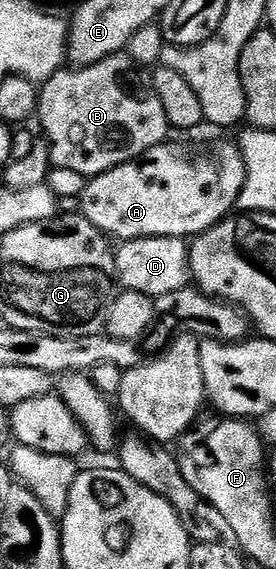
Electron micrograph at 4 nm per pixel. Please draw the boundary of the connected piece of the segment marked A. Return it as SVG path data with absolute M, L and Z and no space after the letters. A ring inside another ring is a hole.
M162 143L151 147L142 157L136 157L134 161L123 163L111 171L101 173L99 176L92 178L92 180L86 184L79 198L79 204L81 204L81 209L79 208L80 216L89 220L100 233L104 233L110 238L117 237L116 239L120 239L121 241L130 241L136 237L183 237L192 239L196 237L197 234L207 232L211 226L218 225L219 222L228 218L230 214L234 212L237 200L239 199L239 193L244 187L244 161L238 146L233 143L231 143L231 145L217 145L214 149L209 149L206 153L199 154L192 153L185 145L169 144L170 143Z

